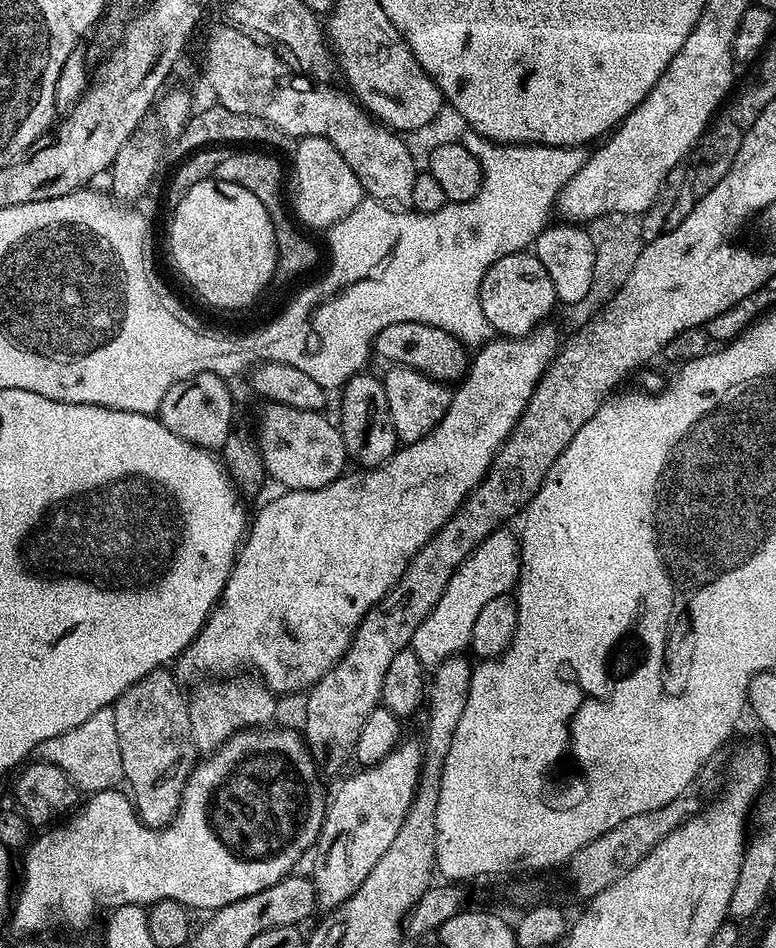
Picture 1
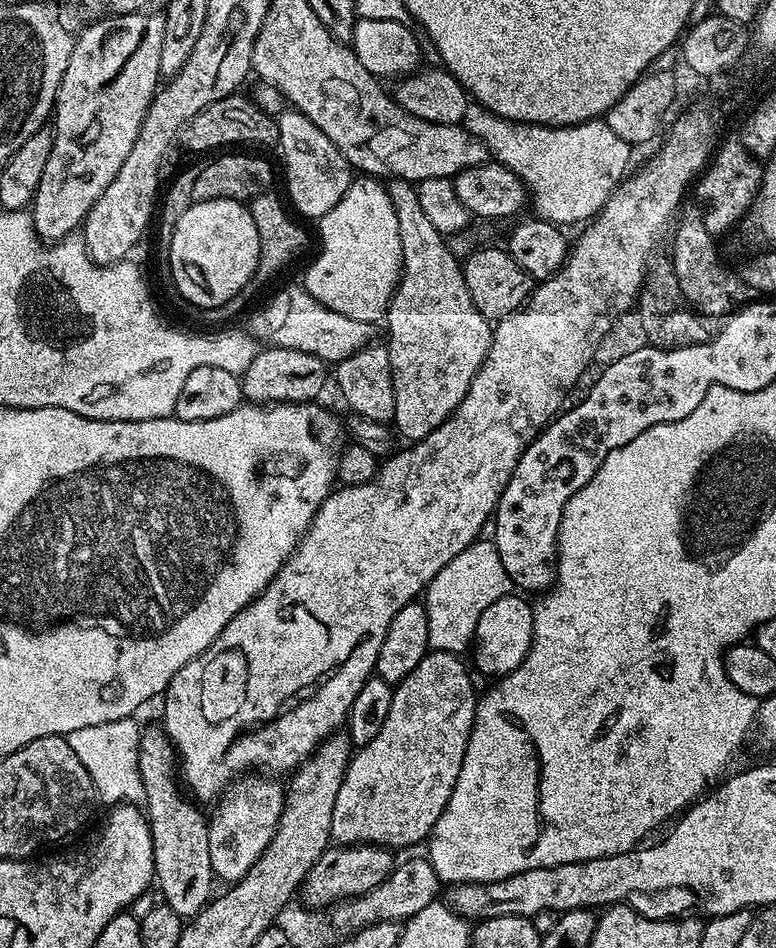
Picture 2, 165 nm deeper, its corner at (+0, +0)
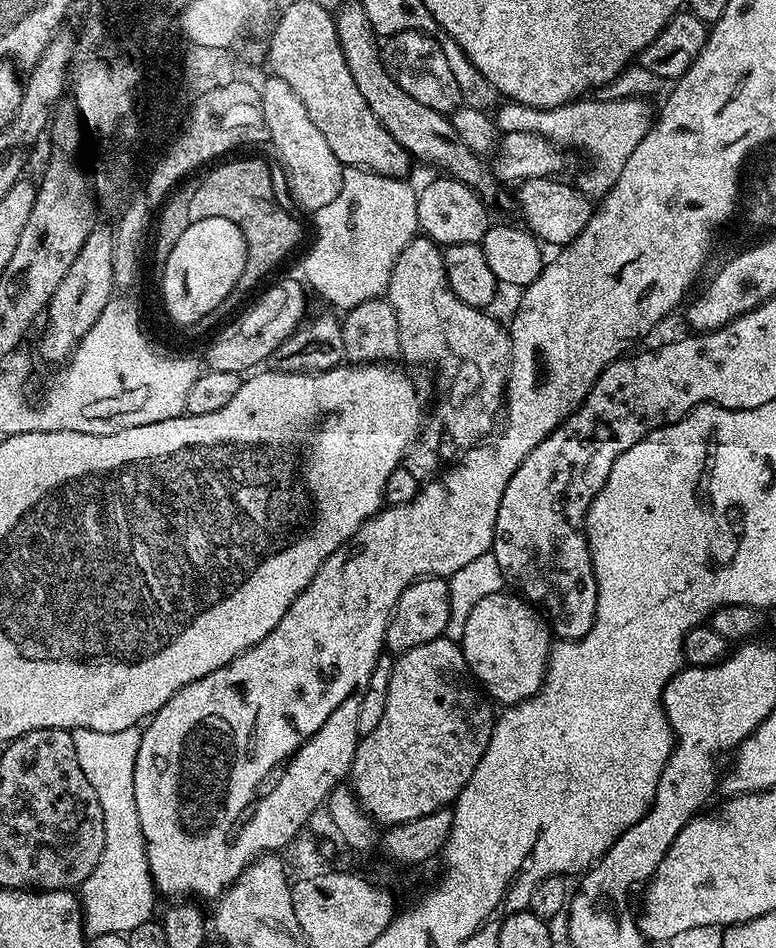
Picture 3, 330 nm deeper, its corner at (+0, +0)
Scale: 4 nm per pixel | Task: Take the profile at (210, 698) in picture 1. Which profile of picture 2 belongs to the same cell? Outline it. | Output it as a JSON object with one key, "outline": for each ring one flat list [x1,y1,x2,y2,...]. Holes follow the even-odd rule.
{"outline":[[240,778,235,782,228,785,226,791,219,797,218,803,215,805,216,813,213,816,210,816,208,820,208,841,210,842,210,866,212,867,212,875,215,877,217,881,220,880,228,880,224,882,235,882,241,880,243,876,245,876,250,870,250,866,254,866,254,862,258,862,258,858,262,854,262,850,266,850,266,846,270,846,270,838,274,838,274,830,278,826,278,818,282,814,282,810,284,809,284,794,285,789,283,787,280,788,275,784,275,779,272,778,264,778,268,780,244,780,248,778]]}

